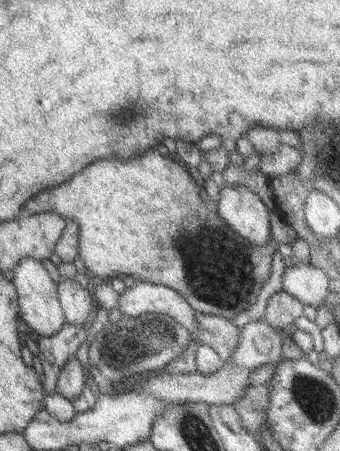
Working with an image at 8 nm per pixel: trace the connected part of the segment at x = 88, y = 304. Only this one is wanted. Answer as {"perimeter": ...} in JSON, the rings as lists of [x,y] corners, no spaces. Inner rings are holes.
{"perimeter":[[[62,276],[62,280],[57,285],[57,300],[62,308],[63,320],[75,326],[87,324],[96,308],[91,293],[73,279]]]}

